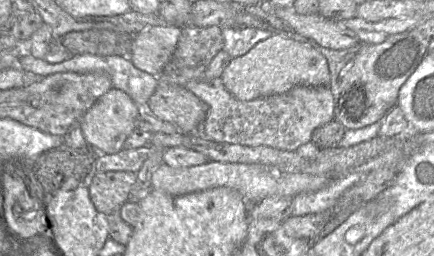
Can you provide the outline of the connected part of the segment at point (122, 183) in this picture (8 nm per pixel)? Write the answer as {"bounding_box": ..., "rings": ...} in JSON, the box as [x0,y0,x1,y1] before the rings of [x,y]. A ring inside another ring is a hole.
{"bounding_box":[89,171,137,217],"rings":[[[108,171],[97,173],[89,185],[89,196],[96,210],[107,217],[114,217],[129,199],[137,173]]]}

